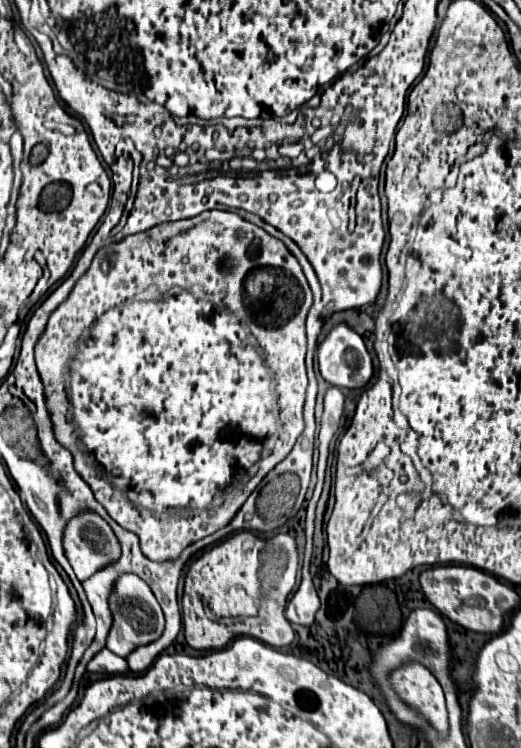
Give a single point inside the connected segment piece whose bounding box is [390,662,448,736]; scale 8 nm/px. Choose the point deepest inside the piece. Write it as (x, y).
(415, 685)

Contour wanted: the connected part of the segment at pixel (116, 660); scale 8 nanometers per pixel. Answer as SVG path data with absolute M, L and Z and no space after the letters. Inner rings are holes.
M104 648L88 662L88 670L90 672L104 672L104 674L126 674L130 668L122 656Z

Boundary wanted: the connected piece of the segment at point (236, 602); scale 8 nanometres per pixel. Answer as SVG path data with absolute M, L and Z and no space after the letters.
M238 532L205 550L190 564L185 576L181 605L186 642L196 650L216 650L240 634L274 648L288 646L294 640L294 630L284 616L284 608L298 570L300 556L294 538L288 534L264 540L254 532Z

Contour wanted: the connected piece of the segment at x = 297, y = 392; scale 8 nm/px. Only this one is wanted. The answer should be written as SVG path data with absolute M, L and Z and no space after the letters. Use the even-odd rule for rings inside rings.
M208 210L208 212L202 212L202 214L198 214L198 216L194 216L194 218L190 218L190 220L178 220L178 222L164 222L164 224L158 224L158 226L154 226L154 228L150 228L150 230L146 230L146 232L138 232L138 234L134 234L134 236L126 236L126 238L122 238L120 242L110 242L110 244L106 244L106 246L102 246L98 252L96 252L96 256L94 256L94 260L92 260L92 264L90 264L90 268L86 270L86 274L74 284L74 288L72 288L72 292L68 294L68 298L50 314L50 318L48 318L48 322L46 322L46 328L44 328L44 332L40 334L40 338L38 338L38 342L36 342L36 348L34 348L34 354L36 354L36 366L38 366L38 374L40 374L40 380L42 380L42 384L44 384L44 394L46 394L46 408L48 408L48 412L50 412L50 420L52 420L52 430L54 430L54 436L56 436L56 440L62 444L62 446L66 446L66 450L70 450L72 452L72 456L74 456L74 470L76 472L80 472L80 476L86 480L86 484L92 488L92 492L94 492L94 498L106 508L106 512L110 514L110 518L112 520L116 520L124 530L128 530L128 532L134 532L138 538L140 538L140 550L142 550L142 554L148 558L148 560L152 560L152 562L166 562L166 560L176 560L180 554L182 554L182 550L186 548L186 546L190 546L190 544L194 544L194 542L198 542L198 540L202 540L204 536L210 536L210 534L214 534L216 530L220 530L220 528L224 528L234 516L236 516L236 512L240 510L240 506L246 502L246 498L254 492L254 488L262 482L262 478L278 464L278 462L282 462L288 454L290 454L290 450L292 450L292 446L296 444L296 440L298 440L298 436L302 434L302 430L304 430L304 418L302 418L302 408L304 408L304 400L306 400L306 386L308 386L308 378L306 378L306 366L304 366L304 354L306 354L306 330L304 330L304 322L306 322L306 314L308 314L308 310L310 310L310 306L312 306L312 292L310 292L310 286L308 286L308 282L306 282L306 276L304 276L304 272L302 272L302 268L300 268L300 264L298 264L298 260L296 260L296 256L284 246L284 242L282 240L278 240L278 238L274 238L274 236L270 236L266 230L262 230L260 226L256 226L256 224L250 224L250 222L246 222L244 218L240 218L238 214L234 214L234 212L222 212L222 210ZM158 270L170 270L170 280L172 280L172 276L176 276L174 280L178 280L178 286L184 289L189 288L191 290L195 286L201 286L206 293L213 294L215 292L220 292L220 300L216 300L216 302L210 302L210 300L206 300L201 296L193 294L191 292L182 292L177 296L167 296L160 298L160 300L134 300L134 302L126 302L126 298L134 298L138 292L144 292L150 284L156 284L156 272ZM74 338L78 338L78 342L76 342L76 354L74 354L74 358L72 358L72 346L74 344L70 344L70 342L74 342ZM78 436L80 436L80 440L82 440L82 444L84 444L84 448L82 448L82 454L84 456L92 456L94 458L94 462L96 462L96 466L98 466L98 474L96 474L96 470L94 470L94 466L90 466L90 462L84 462L84 466L82 464L78 464Z

